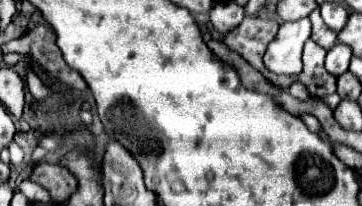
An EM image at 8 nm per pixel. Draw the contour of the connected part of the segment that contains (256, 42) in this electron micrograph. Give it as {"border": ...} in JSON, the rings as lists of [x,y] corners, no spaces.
{"border":[[[246,18],[238,28],[234,28],[226,38],[224,44],[232,50],[236,50],[240,56],[244,56],[256,70],[260,70],[268,80],[276,82],[282,88],[290,86],[290,76],[280,76],[270,72],[262,56],[272,42],[272,38],[278,32],[278,22],[276,20],[260,20],[260,18]]]}

